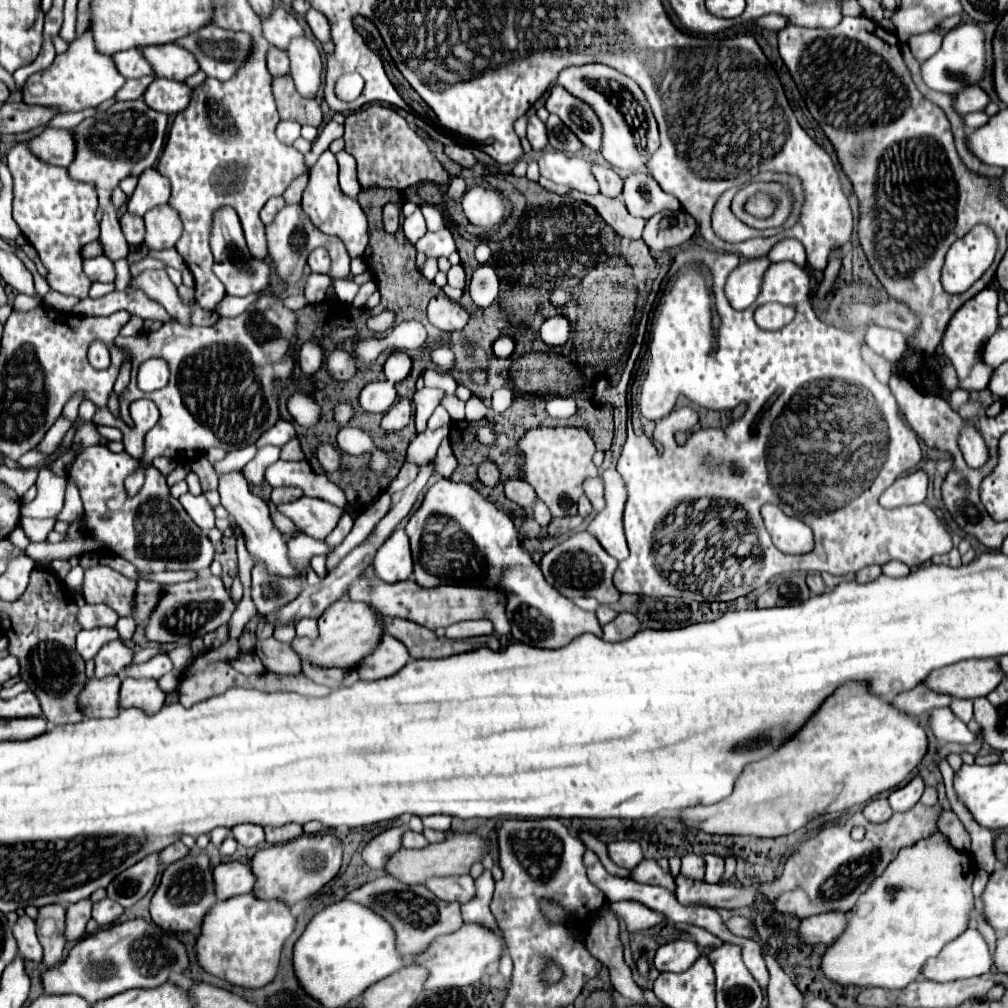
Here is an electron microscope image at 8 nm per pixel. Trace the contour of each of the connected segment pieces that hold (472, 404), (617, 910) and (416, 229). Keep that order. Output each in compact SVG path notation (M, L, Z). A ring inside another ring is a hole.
M471 397L467 401L467 411L465 411L465 421L473 422L477 419L483 419L487 413L487 407L477 399L477 397Z
M623 901L623 903L609 903L609 905L611 905L609 907L611 913L627 925L629 933L649 929L663 921L663 917L659 917L657 913L651 913L651 909L647 909L645 905L639 905L637 901L631 901L631 903Z
M419 209L413 215L409 215L404 219L402 229L407 240L411 241L413 245L425 235L425 231L427 231L425 229L425 219L423 219L423 215L421 215Z

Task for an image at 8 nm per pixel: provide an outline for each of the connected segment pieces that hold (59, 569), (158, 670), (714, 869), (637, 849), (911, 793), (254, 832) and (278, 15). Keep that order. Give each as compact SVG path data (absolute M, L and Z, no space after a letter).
M55 559L55 561L51 561L49 569L51 569L59 579L65 579L65 575L67 575L69 569L71 569L71 563L69 563L67 559Z
M159 653L153 659L149 659L147 663L141 665L131 665L127 669L123 669L123 677L151 677L151 679L159 679L163 677L173 668L173 664L167 653Z
M705 855L705 867L709 871L709 883L719 883L723 877L723 859L717 855Z
M635 841L611 843L609 845L609 857L613 859L613 863L617 863L619 867L625 867L625 869L633 869L635 865L639 865L645 859L641 845Z
M915 777L911 779L905 787L901 789L895 789L891 795L889 795L889 805L895 813L905 813L909 811L911 807L917 805L919 797L923 795L923 789L925 789L925 783L921 777Z
M235 825L231 829L231 833L233 833L235 841L243 847L255 847L261 841L265 841L263 827L259 827L259 825Z
M275 7L275 13L271 17L267 17L267 21L263 21L263 35L267 37L267 41L277 47L287 51L289 43L297 37L305 37L303 27L299 25L299 21L283 7Z

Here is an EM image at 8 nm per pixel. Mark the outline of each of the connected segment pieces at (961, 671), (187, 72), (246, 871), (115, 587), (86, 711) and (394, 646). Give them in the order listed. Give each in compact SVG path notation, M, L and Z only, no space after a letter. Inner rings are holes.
M997 659L959 661L943 669L935 669L925 685L937 693L947 693L959 699L977 699L989 695L1005 677Z
M157 45L151 49L143 49L143 53L147 53L147 59L155 65L157 77L185 81L199 71L195 55L187 49L181 49L179 45Z
M229 861L215 867L215 891L221 901L235 895L251 893L253 887L255 887L255 873L247 863Z
M105 565L87 567L81 591L83 591L83 597L85 597L87 603L105 603L113 611L117 611L119 617L129 617L131 615L131 597L135 595L135 581L123 577L121 573L113 571L111 567L105 567Z
M117 675L103 679L89 679L79 695L79 709L85 717L117 717L119 715L119 687Z
M383 635L375 653L371 653L371 657L365 657L361 661L359 675L365 681L385 679L385 677L399 673L409 663L409 659L411 659L411 655L399 639L395 639L391 635Z

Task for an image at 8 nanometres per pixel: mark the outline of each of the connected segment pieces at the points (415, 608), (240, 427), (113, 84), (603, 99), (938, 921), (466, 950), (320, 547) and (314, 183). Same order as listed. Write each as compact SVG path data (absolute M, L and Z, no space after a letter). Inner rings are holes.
M361 575L349 585L347 597L351 601L363 601L363 603L371 605L385 617L401 617L401 619L419 623L431 631L459 623L459 621L467 621L467 619L489 619L495 627L495 633L499 633L499 635L507 635L511 629L509 621L505 617L503 597L499 597L499 593L491 593L491 589L475 589L475 587L459 587L459 585L443 585L443 587L423 589L423 587L417 587L413 579L405 579L405 581L387 585L387 583L379 581L377 577Z
M273 293L263 295L257 305L249 307L243 315L227 319L221 317L215 327L197 327L183 329L179 323L169 321L163 323L159 331L145 331L135 337L117 337L115 345L129 345L133 349L133 369L131 369L131 383L121 393L121 419L133 427L133 419L129 415L129 405L137 399L151 399L157 409L161 411L161 421L147 431L145 435L145 455L141 459L143 465L151 463L155 457L163 455L177 463L191 463L209 447L221 447L225 451L243 449L255 445L261 433L265 433L275 421L279 419L277 413L277 391L279 385L287 385L291 369L293 369L293 339L295 339L295 313L285 309ZM151 357L161 357L171 367L169 385L161 391L143 393L137 387L137 369L143 361Z
M89 29L75 41L71 41L69 49L63 55L57 55L53 65L43 73L35 73L23 85L23 101L29 105L45 105L57 107L63 113L67 111L83 111L89 107L97 107L99 103L111 99L125 83L125 77L115 67L111 55L103 55L95 49L93 31Z
M599 63L567 67L559 73L557 83L595 111L603 131L601 153L605 161L627 173L645 171L645 161L659 147L659 129L641 87L627 75Z
M935 831L931 833L929 837L917 841L913 847L907 847L899 853L899 857L885 869L885 873L881 877L877 877L873 883L871 883L871 889L867 889L867 893L863 893L863 897L859 897L855 909L851 909L849 917L849 925L847 925L847 933L843 937L839 937L839 941L835 941L835 945L831 945L827 949L827 953L823 955L823 961L821 961L821 967L823 967L823 973L841 983L841 985L857 985L857 987L883 987L883 989L903 989L907 987L909 983L921 979L923 975L923 967L927 963L927 959L931 957L937 957L939 951L943 949L943 945L947 945L949 941L953 941L955 937L959 937L965 929L969 929L969 919L971 919L971 911L973 911L973 893L971 893L971 883L973 883L973 877L975 877L975 861L969 853L957 849L941 831Z
M465 923L459 931L447 937L437 937L435 945L431 945L431 949L423 953L423 957L415 957L413 963L425 965L429 969L429 979L425 989L463 987L477 983L485 975L491 963L499 963L503 951L505 951L505 939L501 933L495 933L493 929L481 923Z
M297 535L295 539L289 539L291 545L291 557L295 557L295 565L299 565L299 569L303 569L303 575L305 575L305 565L309 563L311 557L315 555L329 555L333 549L325 543L325 541L317 541L317 539L311 539L307 535Z
M325 151L319 161L309 169L309 185L303 193L301 201L305 213L311 217L313 225L319 227L323 233L337 235L343 239L347 251L351 257L361 257L367 243L369 243L369 229L367 229L367 217L363 209L359 207L357 199L347 197L338 182L338 163L331 151Z

